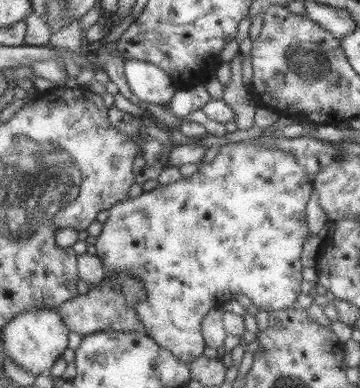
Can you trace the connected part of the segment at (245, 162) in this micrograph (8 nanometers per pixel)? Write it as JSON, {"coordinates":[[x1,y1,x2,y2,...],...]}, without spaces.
{"coordinates":[[260,140,233,142,218,147,213,160,207,164,197,163,196,171,190,177,180,178,167,185,158,184,153,190,142,192,138,197,128,198,115,203,109,211,109,217,101,227,95,238,96,257,113,277,115,274,131,274,135,276,144,287,144,298,140,299,133,308,145,335,149,336,159,347,170,351,177,359,190,363,198,358,205,349,205,341,201,336,201,320,205,317,210,307,220,305,230,299,235,299,237,294,243,294,251,299,252,303,267,313,275,310,285,310,296,306,295,299,301,292,300,254,302,245,308,237,305,221,305,206,311,198,312,182,302,165,293,159,286,151,275,146,262,146]]}

